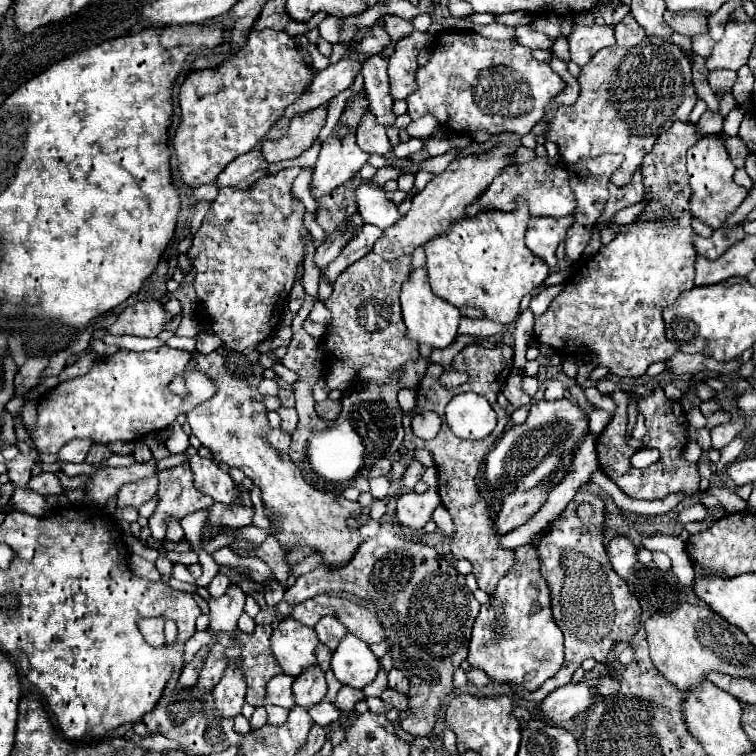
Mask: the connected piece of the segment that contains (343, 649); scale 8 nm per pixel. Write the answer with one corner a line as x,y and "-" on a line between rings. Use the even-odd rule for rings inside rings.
347,631
347,635
341,639
339,647
333,653
331,669
343,685
363,689
375,679
379,659
363,639

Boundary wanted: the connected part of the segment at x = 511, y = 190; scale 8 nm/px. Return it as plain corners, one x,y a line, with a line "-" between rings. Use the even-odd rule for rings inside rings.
535,157
529,163
513,163
503,167
503,173
493,179
493,183
475,199
471,205
467,205
465,217
477,217
483,211
497,209
497,211
511,211
517,207
517,197
523,197
529,203
529,211
533,217
565,217
575,213
575,193
569,187
569,173
559,167
551,165
543,157

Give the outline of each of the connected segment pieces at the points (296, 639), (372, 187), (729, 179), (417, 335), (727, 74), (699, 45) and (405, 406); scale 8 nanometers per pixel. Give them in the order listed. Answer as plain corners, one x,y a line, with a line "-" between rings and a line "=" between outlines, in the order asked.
295,619
281,621
271,635
271,651
287,675
297,677
315,659
317,633
=
361,179
361,183
355,187
355,195
359,213
365,223
387,229
401,217
397,205
391,199
387,199
385,189
375,185
373,179
=
705,135
689,149
687,175
689,175
689,185
691,185
691,199
689,199
691,213
695,219
703,221
709,227
715,227
715,229
721,227
747,197
747,189
737,185
733,179
735,165
731,163
727,149
717,135
=
423,267
415,269
409,279
403,283
401,289
401,309
403,309
403,321
405,321
405,337
409,341
415,341
419,345
431,345
433,349
445,349
453,343
461,319
461,311
453,307
451,303
443,301
441,297
435,297
431,293
431,287
427,285
427,271
=
719,69
719,71
715,71
715,73
709,73
709,79
707,79
707,81
709,81
711,89
715,91
717,99
721,99
721,91
729,91
729,89
733,87
735,79
737,79
737,73
735,73
735,71
=
699,34
691,39
692,41
692,50
694,53
701,55
704,59
709,57
715,41
709,37
707,34
=
404,388
397,395
399,406
403,412
411,411
416,405
416,390

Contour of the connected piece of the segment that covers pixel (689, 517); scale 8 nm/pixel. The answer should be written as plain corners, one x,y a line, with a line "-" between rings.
697,503
683,510
675,519
675,523
685,525
690,522
700,521
706,517
706,514
707,511
705,506
703,506
701,503

